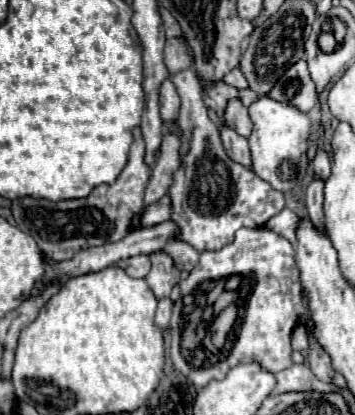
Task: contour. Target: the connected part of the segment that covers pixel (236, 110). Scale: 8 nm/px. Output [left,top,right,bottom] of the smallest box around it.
[225,100,251,138]

